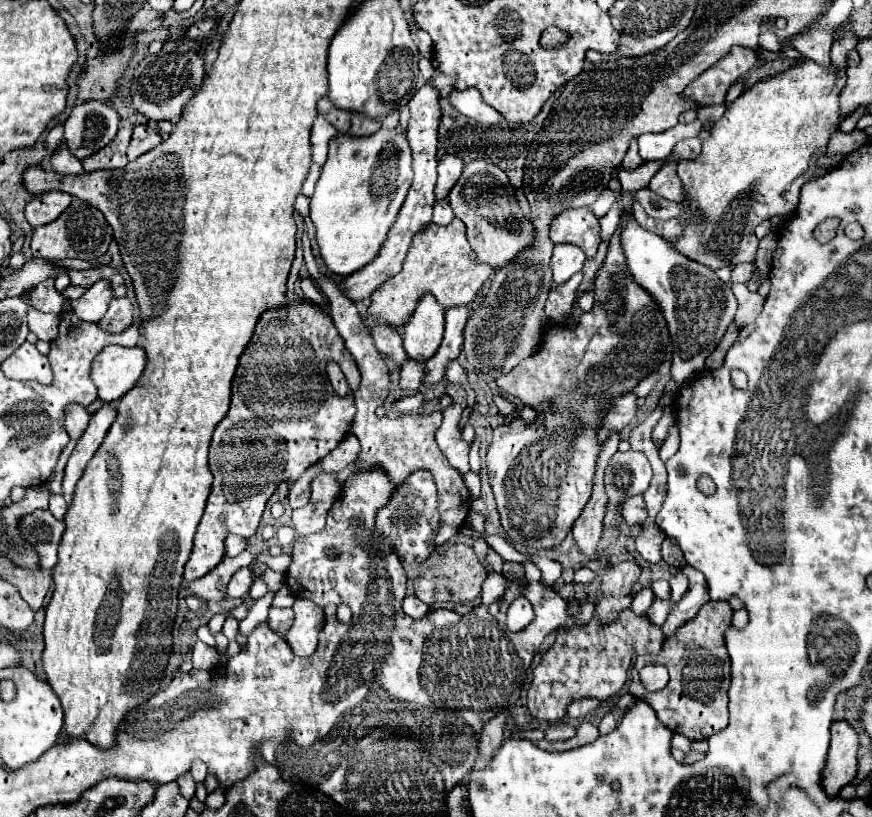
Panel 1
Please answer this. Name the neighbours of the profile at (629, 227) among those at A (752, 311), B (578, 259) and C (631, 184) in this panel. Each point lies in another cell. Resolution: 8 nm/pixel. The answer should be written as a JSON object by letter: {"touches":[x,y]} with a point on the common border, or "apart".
{"A":{"touches":[735,300]},"B":"apart","C":"apart"}

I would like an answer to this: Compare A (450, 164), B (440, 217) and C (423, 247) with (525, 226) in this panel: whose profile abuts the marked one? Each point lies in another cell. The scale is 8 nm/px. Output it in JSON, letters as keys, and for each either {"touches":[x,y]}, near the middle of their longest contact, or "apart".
{"A":{"touches":[455,181]},"B":{"touches":[450,207]},"C":{"touches":[470,246]}}

